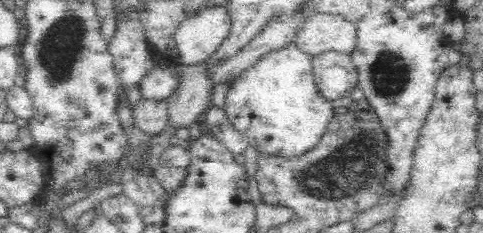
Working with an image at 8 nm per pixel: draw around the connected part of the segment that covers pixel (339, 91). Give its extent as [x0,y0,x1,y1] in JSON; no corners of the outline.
[313,52,359,101]

